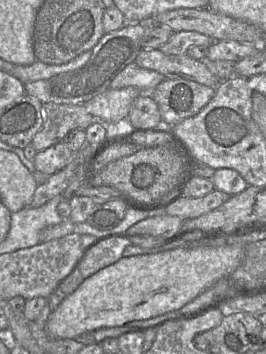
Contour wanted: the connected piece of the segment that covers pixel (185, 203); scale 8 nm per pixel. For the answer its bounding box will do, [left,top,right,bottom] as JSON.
[158,189,230,220]

